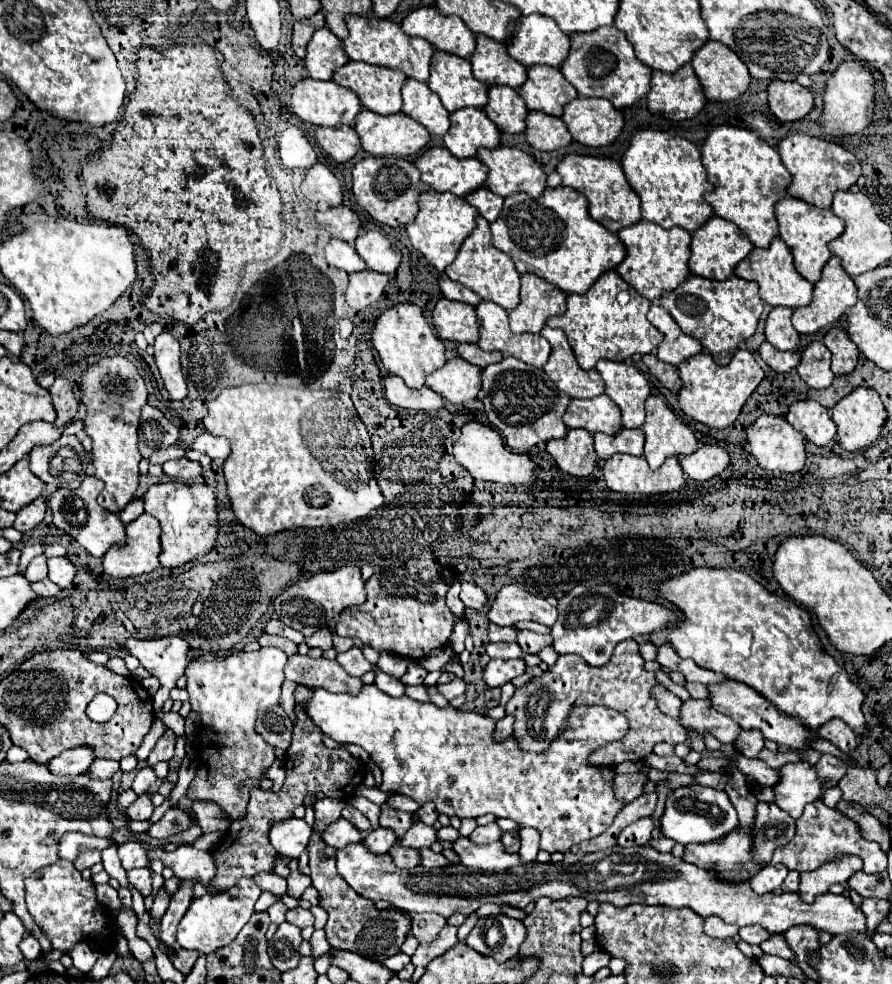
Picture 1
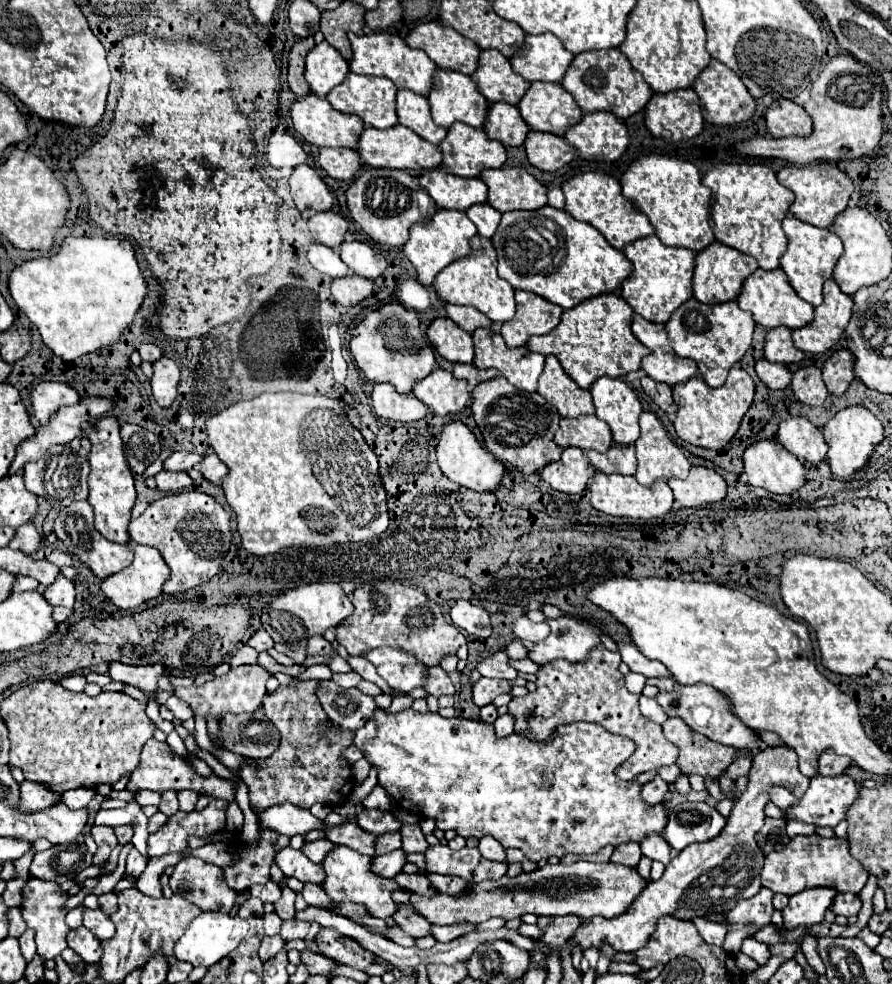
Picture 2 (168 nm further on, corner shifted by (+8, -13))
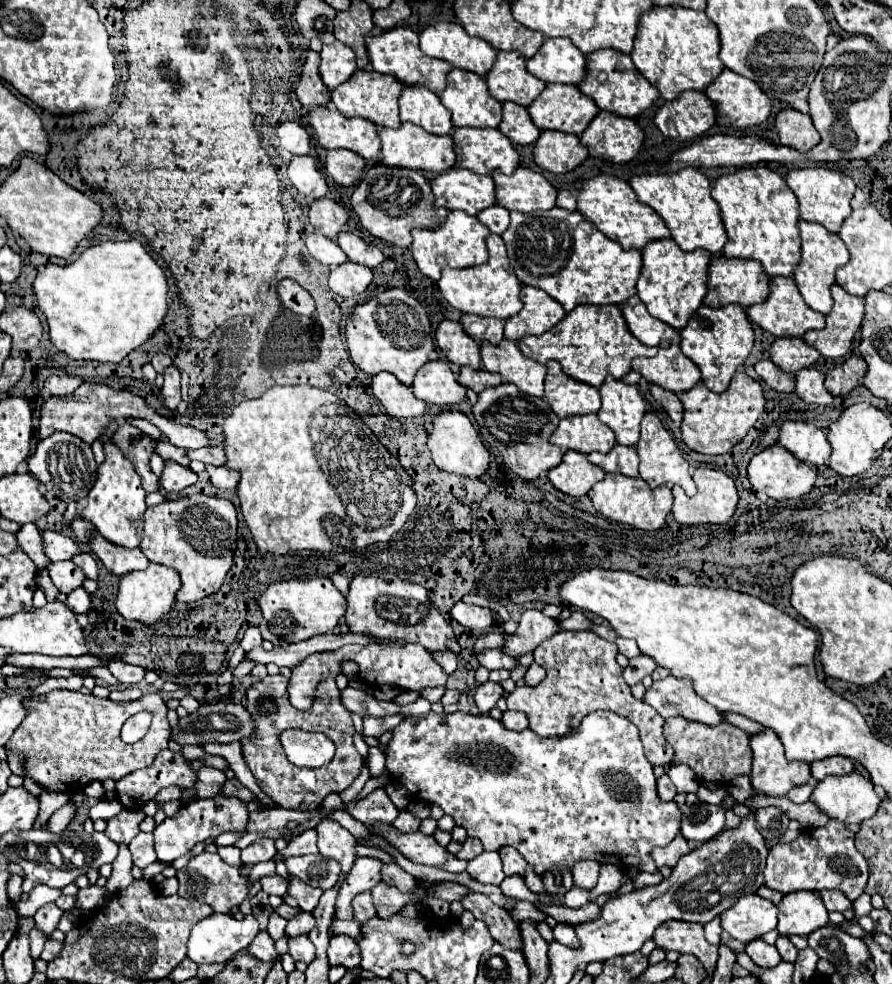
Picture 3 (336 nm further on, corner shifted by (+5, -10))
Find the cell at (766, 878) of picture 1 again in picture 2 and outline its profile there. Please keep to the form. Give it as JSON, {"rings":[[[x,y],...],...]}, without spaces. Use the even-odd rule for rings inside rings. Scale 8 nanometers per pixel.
{"rings":[[[761,888],[759,894],[755,894],[749,900],[737,902],[737,906],[725,914],[729,922],[729,932],[721,948],[727,954],[735,956],[741,950],[741,942],[745,938],[753,936],[757,930],[761,930],[771,922],[771,914],[773,914],[771,900],[773,900],[773,892]]]}

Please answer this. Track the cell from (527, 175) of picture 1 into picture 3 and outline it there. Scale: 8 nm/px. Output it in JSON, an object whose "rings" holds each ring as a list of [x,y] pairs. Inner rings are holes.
{"rings":[[[518,167],[512,175],[492,171],[496,183],[496,203],[508,211],[532,213],[538,209],[552,209],[556,203],[556,189],[536,171]]]}

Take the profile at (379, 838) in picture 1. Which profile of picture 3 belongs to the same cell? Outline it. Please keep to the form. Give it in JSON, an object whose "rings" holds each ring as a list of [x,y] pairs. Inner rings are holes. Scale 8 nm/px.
{"rings":[[[400,811],[398,819],[392,823],[394,827],[398,827],[398,831],[406,831],[406,833],[412,833],[412,831],[418,831],[420,827],[420,819],[416,819],[412,813],[408,811]]]}

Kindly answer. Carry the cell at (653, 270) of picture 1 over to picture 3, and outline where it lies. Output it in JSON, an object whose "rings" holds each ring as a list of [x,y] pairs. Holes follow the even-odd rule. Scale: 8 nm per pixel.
{"rings":[[[672,239],[650,241],[642,249],[642,271],[636,283],[636,295],[648,307],[648,313],[674,329],[682,329],[706,295],[706,275],[710,253],[706,249],[682,251]]]}

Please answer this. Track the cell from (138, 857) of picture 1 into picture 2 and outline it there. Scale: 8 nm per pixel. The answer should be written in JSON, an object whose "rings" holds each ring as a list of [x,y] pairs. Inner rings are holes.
{"rings":[[[131,848],[131,852],[127,854],[127,874],[129,874],[131,878],[139,878],[141,872],[145,870],[147,862],[149,862],[147,856],[143,856],[143,854],[139,854],[135,848]]]}

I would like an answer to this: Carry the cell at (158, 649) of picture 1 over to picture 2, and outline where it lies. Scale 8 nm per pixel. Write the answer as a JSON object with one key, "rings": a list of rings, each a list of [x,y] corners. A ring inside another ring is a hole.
{"rings":[[[121,662],[109,664],[111,680],[137,686],[145,694],[151,694],[151,698],[157,692],[157,680],[163,672],[163,666],[123,666]]]}

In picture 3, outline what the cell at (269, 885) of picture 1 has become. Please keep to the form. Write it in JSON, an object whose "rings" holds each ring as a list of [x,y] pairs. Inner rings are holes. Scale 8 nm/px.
{"rings":[[[262,877],[260,879],[260,885],[262,885],[262,891],[268,893],[268,895],[278,895],[278,897],[284,897],[286,891],[288,891],[288,881],[282,879],[282,877]]]}

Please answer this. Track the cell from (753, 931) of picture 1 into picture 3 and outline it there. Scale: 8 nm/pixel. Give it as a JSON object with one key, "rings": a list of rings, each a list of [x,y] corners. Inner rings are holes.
{"rings":[[[762,939],[750,941],[750,943],[746,945],[746,953],[748,953],[750,959],[752,959],[756,965],[760,965],[760,967],[776,967],[776,965],[782,961],[782,957],[778,955],[776,947],[774,947],[774,945],[768,945],[768,943],[762,941]]]}

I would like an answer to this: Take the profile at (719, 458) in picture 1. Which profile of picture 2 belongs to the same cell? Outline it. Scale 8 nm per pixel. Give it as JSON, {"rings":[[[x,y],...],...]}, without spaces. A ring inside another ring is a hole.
{"rings":[[[693,466],[685,480],[671,478],[669,486],[675,502],[683,508],[703,508],[707,504],[721,502],[727,494],[727,482],[715,470],[705,466]]]}

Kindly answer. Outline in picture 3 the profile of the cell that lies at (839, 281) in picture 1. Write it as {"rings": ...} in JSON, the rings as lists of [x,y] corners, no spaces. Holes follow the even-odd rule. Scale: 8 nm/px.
{"rings":[[[832,285],[832,299],[834,299],[834,307],[832,311],[826,315],[826,327],[822,331],[808,331],[802,339],[816,347],[820,351],[822,357],[830,357],[830,359],[838,359],[842,355],[848,353],[852,339],[856,335],[856,331],[860,329],[860,323],[864,319],[864,299],[862,297],[854,297],[850,293],[846,293],[840,285]]]}

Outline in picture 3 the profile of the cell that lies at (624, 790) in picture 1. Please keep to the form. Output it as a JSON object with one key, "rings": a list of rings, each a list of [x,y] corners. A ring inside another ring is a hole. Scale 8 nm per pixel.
{"rings":[[[664,773],[656,783],[658,783],[658,797],[660,797],[662,801],[672,801],[674,795],[676,795],[676,787],[672,785],[670,777]]]}

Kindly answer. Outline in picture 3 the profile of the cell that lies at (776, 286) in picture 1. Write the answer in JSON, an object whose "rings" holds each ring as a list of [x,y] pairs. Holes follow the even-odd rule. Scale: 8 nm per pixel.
{"rings":[[[772,277],[768,299],[764,303],[750,305],[746,313],[756,325],[760,325],[764,331],[768,331],[776,337],[784,337],[784,335],[802,337],[810,329],[822,329],[824,327],[824,315],[816,313],[814,309],[810,309],[804,303],[804,299],[802,299],[802,295],[800,295],[800,291],[798,291],[792,277]]]}

